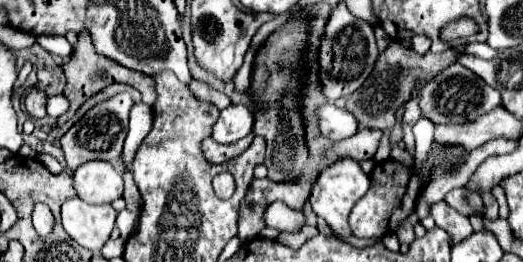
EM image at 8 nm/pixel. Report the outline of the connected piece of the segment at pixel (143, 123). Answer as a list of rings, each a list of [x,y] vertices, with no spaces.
[[[137,103],[131,109],[131,119],[129,119],[129,133],[125,139],[125,149],[119,157],[121,165],[125,171],[131,171],[131,161],[141,145],[141,141],[145,139],[145,135],[151,131],[151,109],[145,103]]]

